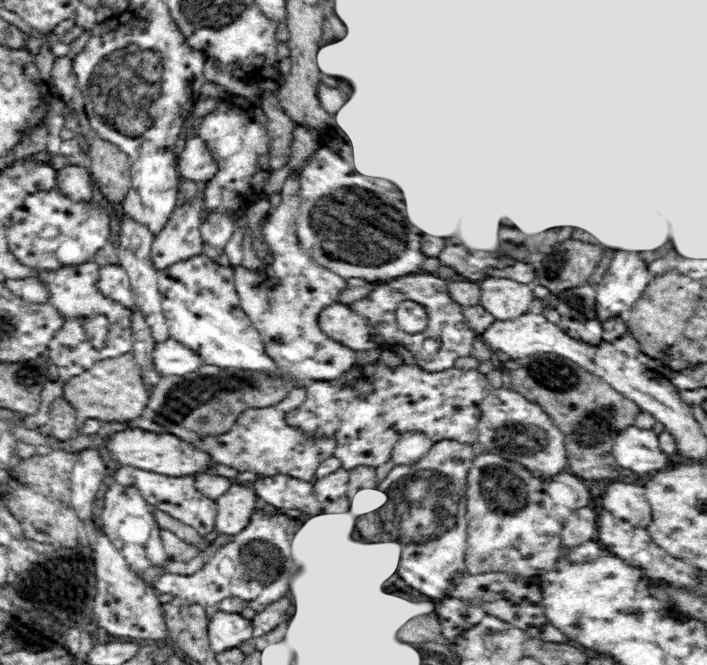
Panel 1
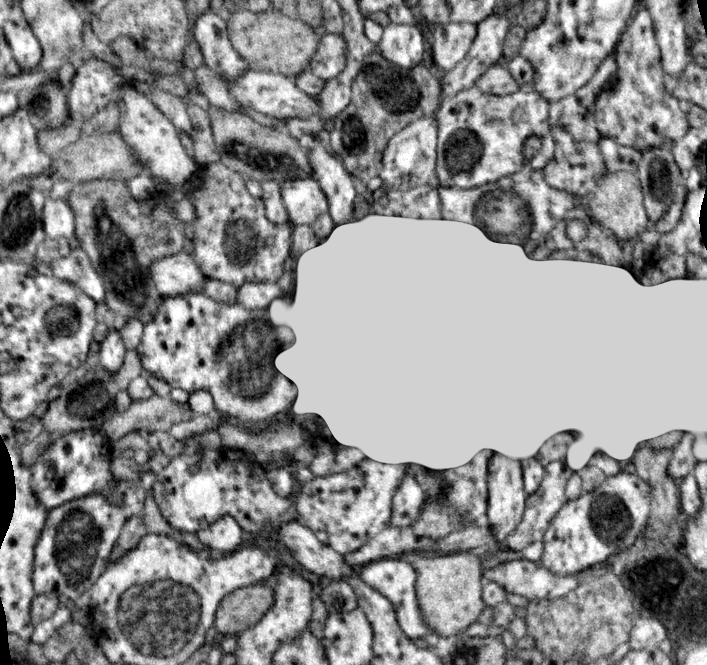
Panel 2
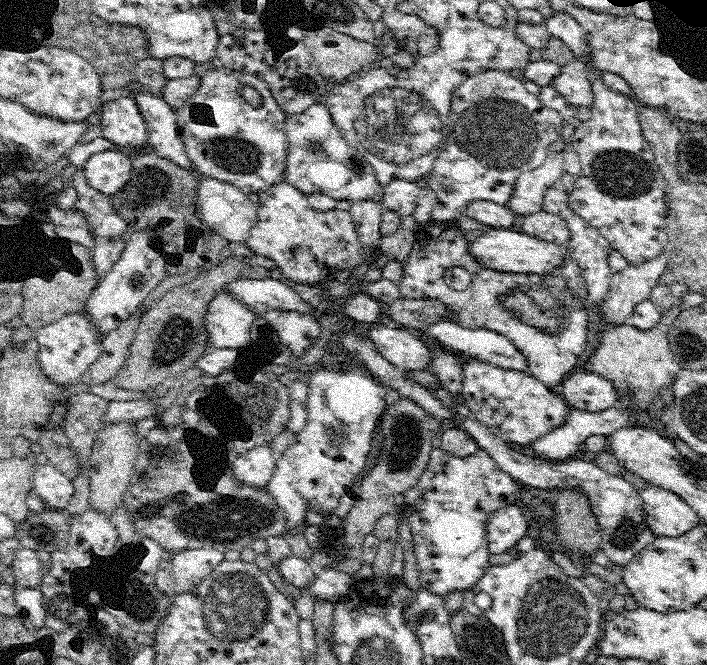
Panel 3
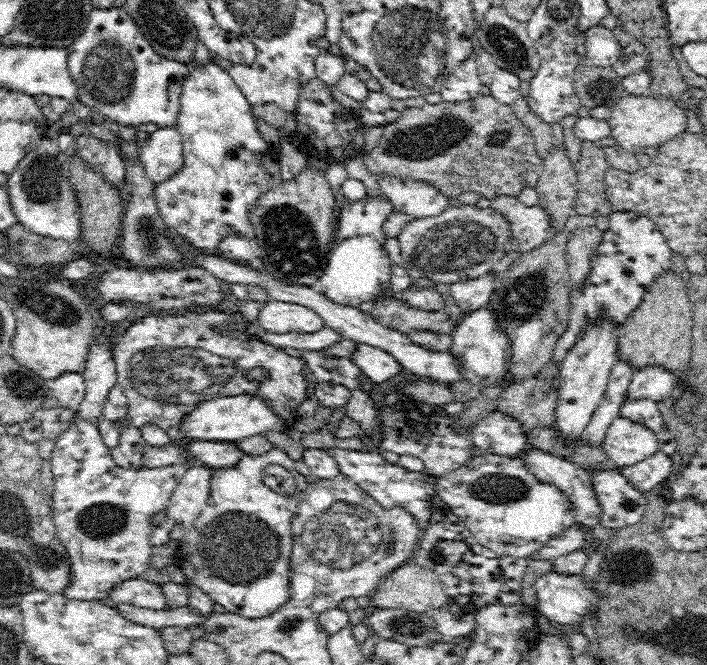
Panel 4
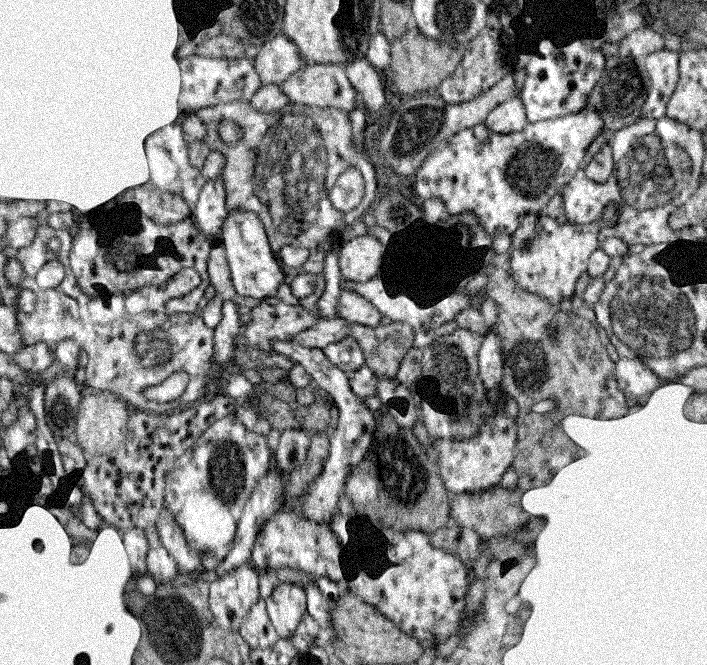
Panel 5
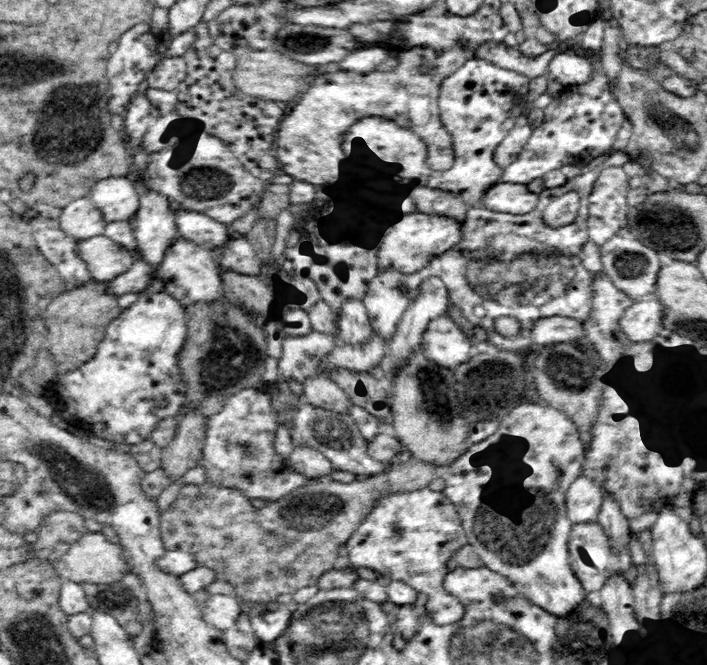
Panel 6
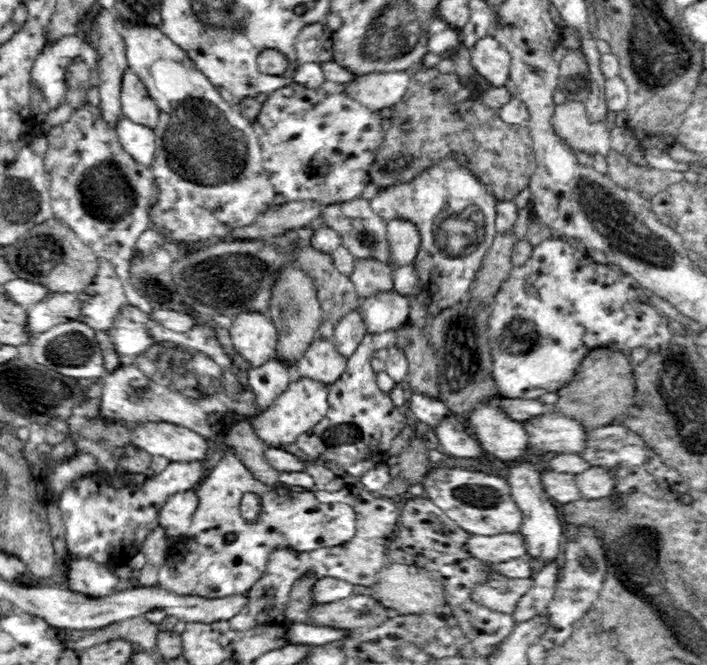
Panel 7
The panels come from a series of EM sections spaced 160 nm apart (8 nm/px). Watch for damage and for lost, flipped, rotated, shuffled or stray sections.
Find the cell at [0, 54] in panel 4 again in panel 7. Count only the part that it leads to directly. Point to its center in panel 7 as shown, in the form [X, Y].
[49, 69]

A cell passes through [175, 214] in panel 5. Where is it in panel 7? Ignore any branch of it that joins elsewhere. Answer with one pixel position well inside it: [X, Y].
[177, 513]

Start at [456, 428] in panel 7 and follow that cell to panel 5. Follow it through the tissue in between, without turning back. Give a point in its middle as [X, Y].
[269, 497]

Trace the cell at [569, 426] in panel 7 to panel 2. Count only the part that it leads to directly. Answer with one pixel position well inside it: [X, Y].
[402, 43]

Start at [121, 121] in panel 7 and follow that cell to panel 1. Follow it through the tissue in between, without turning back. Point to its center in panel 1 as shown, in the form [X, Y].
[194, 160]

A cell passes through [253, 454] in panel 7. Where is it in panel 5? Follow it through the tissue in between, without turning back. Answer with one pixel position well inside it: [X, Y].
[217, 268]

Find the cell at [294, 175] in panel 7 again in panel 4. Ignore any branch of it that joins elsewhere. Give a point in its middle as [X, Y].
[327, 130]

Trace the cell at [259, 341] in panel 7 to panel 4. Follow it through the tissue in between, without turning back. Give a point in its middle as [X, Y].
[282, 318]

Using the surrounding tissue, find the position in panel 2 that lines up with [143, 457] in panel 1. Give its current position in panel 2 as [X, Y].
[517, 529]

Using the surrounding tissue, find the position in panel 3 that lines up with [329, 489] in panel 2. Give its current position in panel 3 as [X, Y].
[476, 406]

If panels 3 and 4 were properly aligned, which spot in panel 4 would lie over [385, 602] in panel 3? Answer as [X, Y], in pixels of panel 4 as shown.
[269, 68]

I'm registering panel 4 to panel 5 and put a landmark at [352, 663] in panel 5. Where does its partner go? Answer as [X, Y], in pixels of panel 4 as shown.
[676, 365]

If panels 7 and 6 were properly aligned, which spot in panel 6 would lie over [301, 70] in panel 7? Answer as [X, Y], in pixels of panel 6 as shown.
[420, 603]

